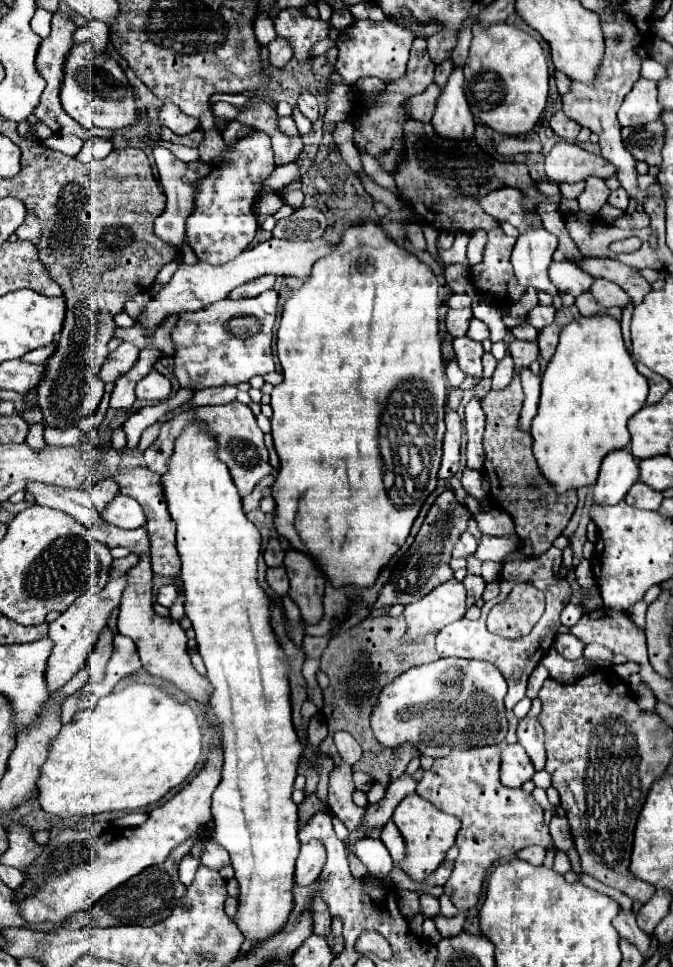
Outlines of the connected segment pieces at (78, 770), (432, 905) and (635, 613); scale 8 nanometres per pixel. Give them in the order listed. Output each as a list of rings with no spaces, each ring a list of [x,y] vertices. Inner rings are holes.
[[[131,684],[119,692],[111,692],[109,696],[101,698],[93,708],[79,712],[73,716],[73,720],[69,724],[63,724],[57,738],[53,738],[53,742],[49,744],[49,756],[41,766],[41,774],[39,774],[39,804],[41,810],[47,814],[55,814],[59,818],[71,818],[71,816],[95,816],[101,812],[113,812],[113,810],[137,810],[143,808],[147,804],[153,804],[157,800],[161,800],[171,788],[175,788],[177,784],[181,784],[195,768],[197,760],[201,758],[201,728],[197,722],[197,716],[193,714],[193,708],[181,702],[175,702],[167,692],[163,692],[159,686],[153,684]]]
[[[423,894],[421,896],[421,912],[425,918],[433,918],[439,914],[439,898]]]
[[[639,601],[627,611],[631,620],[641,629],[645,627],[647,607],[648,605],[644,601]]]

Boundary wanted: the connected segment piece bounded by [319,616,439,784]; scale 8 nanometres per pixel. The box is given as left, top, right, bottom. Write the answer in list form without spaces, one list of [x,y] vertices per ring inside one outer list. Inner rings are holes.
[[[403,616],[365,618],[361,624],[353,626],[351,630],[341,630],[337,636],[333,636],[321,656],[321,670],[329,676],[331,684],[327,690],[323,690],[323,696],[325,696],[323,714],[327,720],[328,735],[319,748],[330,755],[334,765],[338,766],[341,758],[333,743],[333,734],[335,730],[347,730],[351,736],[357,738],[357,742],[363,748],[363,758],[352,766],[352,772],[365,770],[373,780],[383,784],[389,784],[393,782],[393,778],[399,778],[405,772],[411,758],[417,756],[417,750],[407,744],[393,750],[381,746],[369,726],[371,708],[377,702],[381,688],[389,684],[393,678],[397,678],[399,674],[403,674],[405,670],[417,664],[429,664],[439,660],[439,654],[435,650],[435,636],[429,638],[429,642],[423,642],[421,646],[403,646],[401,636],[405,634],[405,630],[407,630],[407,624]]]

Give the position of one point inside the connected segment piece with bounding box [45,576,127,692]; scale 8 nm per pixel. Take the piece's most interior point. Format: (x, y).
(74, 633)

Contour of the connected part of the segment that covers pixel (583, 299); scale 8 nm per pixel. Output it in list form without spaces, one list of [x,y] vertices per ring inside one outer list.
[[[585,292],[585,294],[581,294],[579,298],[577,298],[577,308],[579,308],[579,312],[585,316],[585,318],[591,318],[591,316],[597,316],[597,314],[601,314],[603,312],[603,308],[595,302],[595,298],[593,298],[593,294],[589,294],[589,292]]]

